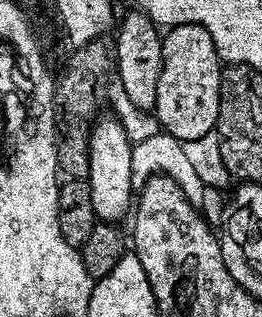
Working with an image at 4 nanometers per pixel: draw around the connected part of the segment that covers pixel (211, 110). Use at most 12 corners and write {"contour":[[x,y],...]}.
{"contour":[[199,24],[164,33],[155,115],[182,142],[212,133],[222,57]]}

